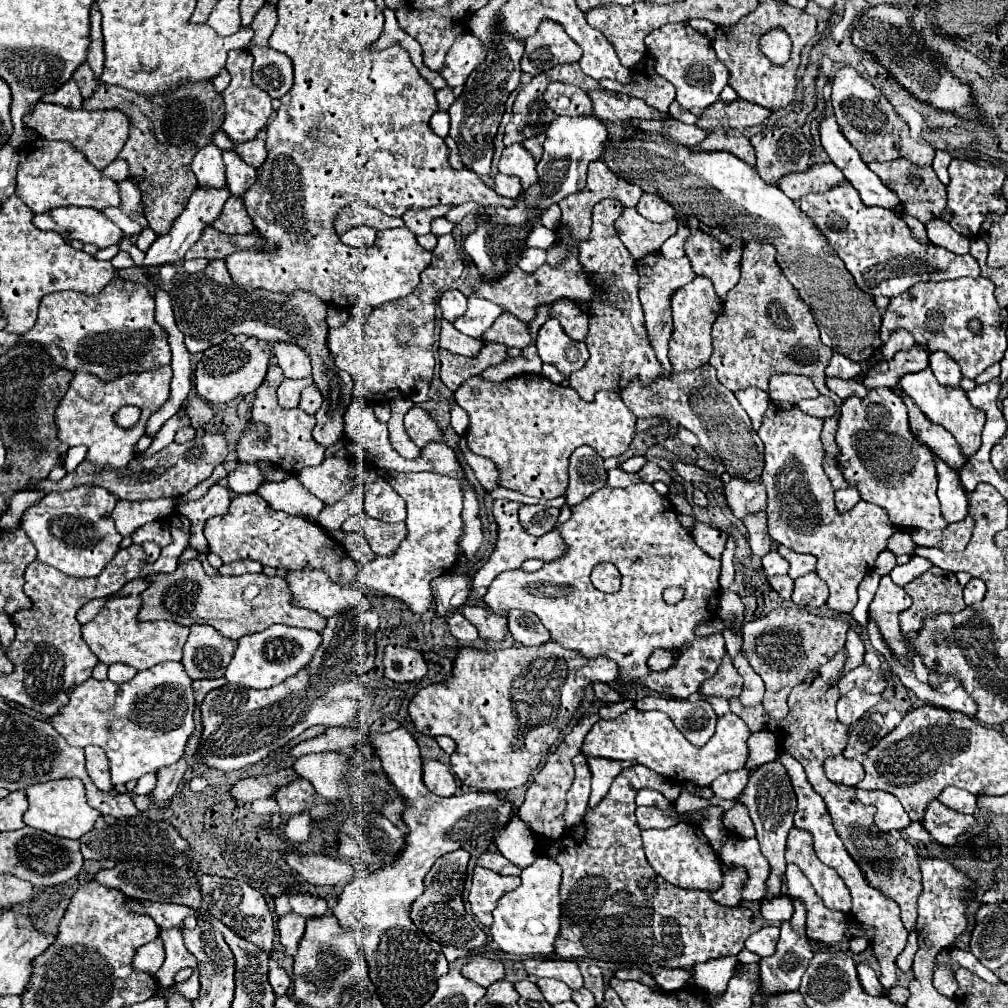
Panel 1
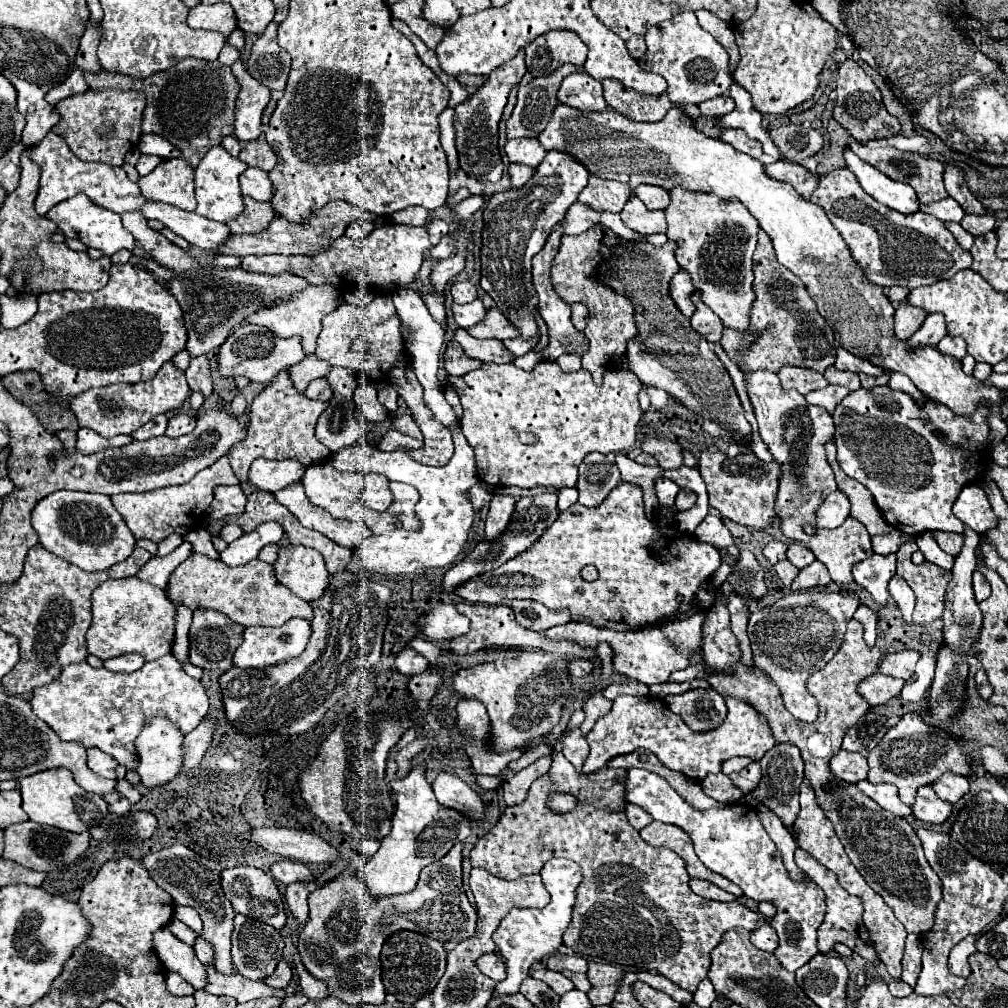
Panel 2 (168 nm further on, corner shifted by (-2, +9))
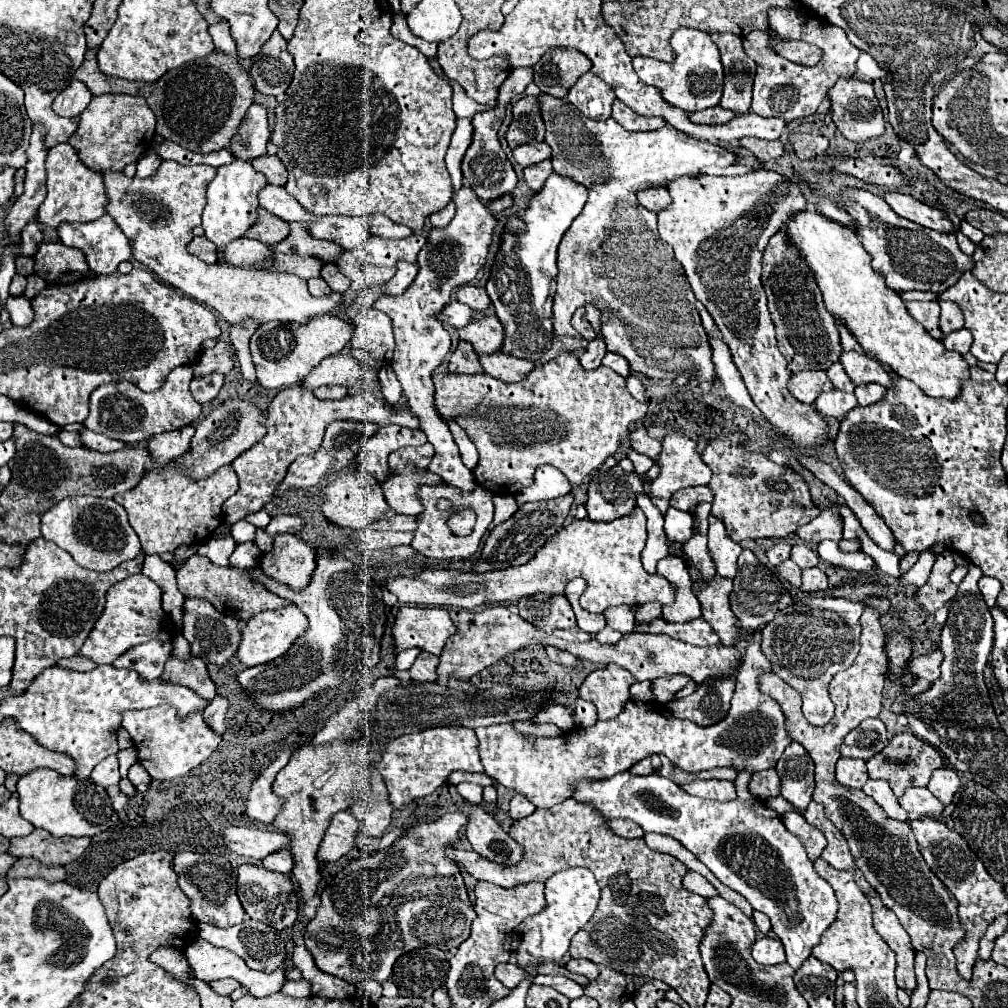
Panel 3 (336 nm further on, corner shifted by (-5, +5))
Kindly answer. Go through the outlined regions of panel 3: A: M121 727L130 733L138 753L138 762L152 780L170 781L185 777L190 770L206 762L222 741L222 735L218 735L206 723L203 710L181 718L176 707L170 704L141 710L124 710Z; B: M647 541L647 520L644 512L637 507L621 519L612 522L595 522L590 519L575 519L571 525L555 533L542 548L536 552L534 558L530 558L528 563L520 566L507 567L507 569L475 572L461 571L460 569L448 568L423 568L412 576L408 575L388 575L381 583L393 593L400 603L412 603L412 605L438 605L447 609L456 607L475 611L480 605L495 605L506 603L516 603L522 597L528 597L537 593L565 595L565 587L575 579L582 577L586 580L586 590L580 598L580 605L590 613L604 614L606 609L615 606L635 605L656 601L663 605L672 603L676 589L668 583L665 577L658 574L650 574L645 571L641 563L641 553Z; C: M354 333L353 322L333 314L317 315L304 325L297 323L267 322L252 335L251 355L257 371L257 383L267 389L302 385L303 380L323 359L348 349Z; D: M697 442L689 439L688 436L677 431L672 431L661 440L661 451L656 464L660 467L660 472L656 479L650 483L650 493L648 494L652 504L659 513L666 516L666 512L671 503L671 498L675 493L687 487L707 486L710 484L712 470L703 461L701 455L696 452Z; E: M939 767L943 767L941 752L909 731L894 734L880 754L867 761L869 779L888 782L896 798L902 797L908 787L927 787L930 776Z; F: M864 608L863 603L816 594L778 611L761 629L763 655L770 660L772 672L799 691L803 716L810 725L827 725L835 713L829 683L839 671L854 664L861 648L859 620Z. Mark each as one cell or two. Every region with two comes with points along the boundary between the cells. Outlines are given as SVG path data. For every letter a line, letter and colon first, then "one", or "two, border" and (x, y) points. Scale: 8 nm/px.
A: one
B: one
C: one
D: one
E: one
F: one

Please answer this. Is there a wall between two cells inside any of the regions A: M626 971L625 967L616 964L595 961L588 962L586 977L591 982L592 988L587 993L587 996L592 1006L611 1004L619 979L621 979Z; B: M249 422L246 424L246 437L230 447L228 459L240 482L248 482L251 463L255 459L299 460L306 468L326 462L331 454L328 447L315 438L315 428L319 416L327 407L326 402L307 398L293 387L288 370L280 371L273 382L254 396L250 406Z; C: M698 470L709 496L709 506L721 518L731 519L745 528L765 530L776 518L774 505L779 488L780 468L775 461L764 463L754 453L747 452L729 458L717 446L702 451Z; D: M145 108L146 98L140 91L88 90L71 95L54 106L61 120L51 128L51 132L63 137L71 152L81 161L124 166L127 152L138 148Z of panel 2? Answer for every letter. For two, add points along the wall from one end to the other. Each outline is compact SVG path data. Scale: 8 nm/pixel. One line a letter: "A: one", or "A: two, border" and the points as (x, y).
A: one
B: one
C: one
D: one

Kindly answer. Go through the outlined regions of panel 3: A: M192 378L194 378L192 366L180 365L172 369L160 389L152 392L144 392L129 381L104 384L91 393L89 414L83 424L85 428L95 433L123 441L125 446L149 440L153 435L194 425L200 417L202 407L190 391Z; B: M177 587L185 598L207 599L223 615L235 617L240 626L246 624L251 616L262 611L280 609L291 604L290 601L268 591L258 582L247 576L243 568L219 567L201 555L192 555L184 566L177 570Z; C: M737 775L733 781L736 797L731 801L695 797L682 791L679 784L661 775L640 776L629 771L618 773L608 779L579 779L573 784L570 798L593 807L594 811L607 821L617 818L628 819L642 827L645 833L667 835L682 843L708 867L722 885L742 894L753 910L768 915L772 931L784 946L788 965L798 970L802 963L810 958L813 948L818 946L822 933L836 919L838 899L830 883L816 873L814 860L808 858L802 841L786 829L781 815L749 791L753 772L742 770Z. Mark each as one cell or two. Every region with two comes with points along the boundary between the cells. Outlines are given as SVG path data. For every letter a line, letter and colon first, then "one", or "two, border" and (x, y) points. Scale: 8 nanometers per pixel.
A: one
B: one
C: one

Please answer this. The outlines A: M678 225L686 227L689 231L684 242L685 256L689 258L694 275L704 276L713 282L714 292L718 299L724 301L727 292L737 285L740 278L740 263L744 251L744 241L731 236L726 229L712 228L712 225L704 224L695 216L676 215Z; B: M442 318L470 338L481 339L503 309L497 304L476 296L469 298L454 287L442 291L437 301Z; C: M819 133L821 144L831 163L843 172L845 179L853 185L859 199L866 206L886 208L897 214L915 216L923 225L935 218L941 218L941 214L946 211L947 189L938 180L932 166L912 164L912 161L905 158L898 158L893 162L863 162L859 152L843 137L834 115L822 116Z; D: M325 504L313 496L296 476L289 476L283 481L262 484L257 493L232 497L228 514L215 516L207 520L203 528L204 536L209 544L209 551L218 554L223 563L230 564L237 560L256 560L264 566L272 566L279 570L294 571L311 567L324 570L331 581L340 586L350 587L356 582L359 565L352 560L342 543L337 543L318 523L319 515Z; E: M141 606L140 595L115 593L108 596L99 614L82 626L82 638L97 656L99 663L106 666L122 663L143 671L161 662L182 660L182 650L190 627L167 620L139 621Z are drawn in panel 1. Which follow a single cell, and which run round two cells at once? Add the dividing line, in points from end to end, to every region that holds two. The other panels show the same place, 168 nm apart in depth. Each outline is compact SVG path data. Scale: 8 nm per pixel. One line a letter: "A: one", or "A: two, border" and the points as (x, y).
A: one
B: two, border (469, 298), (466, 310), (452, 322)
C: two, border (867, 163), (866, 165), (900, 200), (904, 214)
D: two, border (255, 493), (275, 510), (282, 510), (291, 515), (317, 523)
E: one

